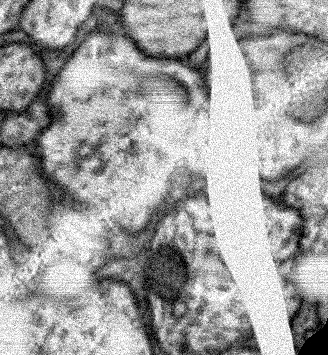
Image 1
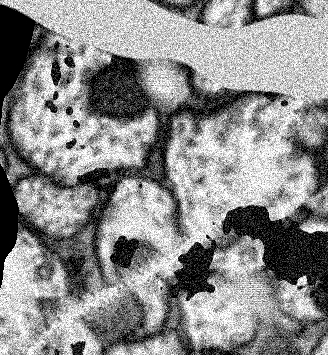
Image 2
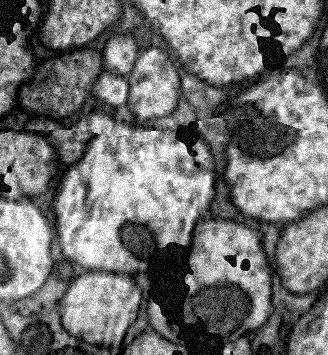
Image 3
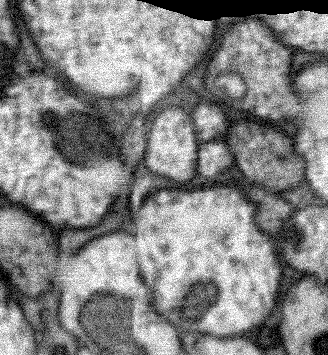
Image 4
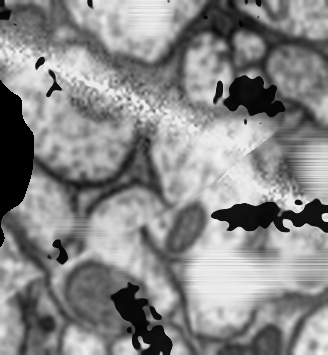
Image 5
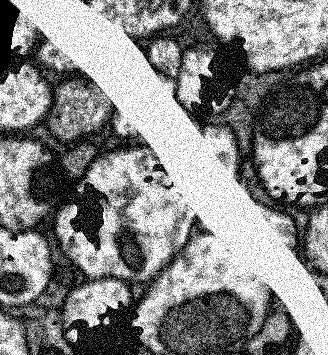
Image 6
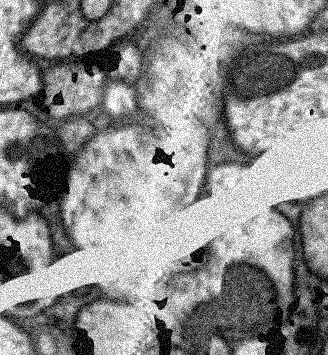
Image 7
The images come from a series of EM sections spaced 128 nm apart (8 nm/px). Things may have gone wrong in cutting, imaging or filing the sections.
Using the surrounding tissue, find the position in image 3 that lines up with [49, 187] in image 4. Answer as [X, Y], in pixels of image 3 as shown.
[294, 187]

